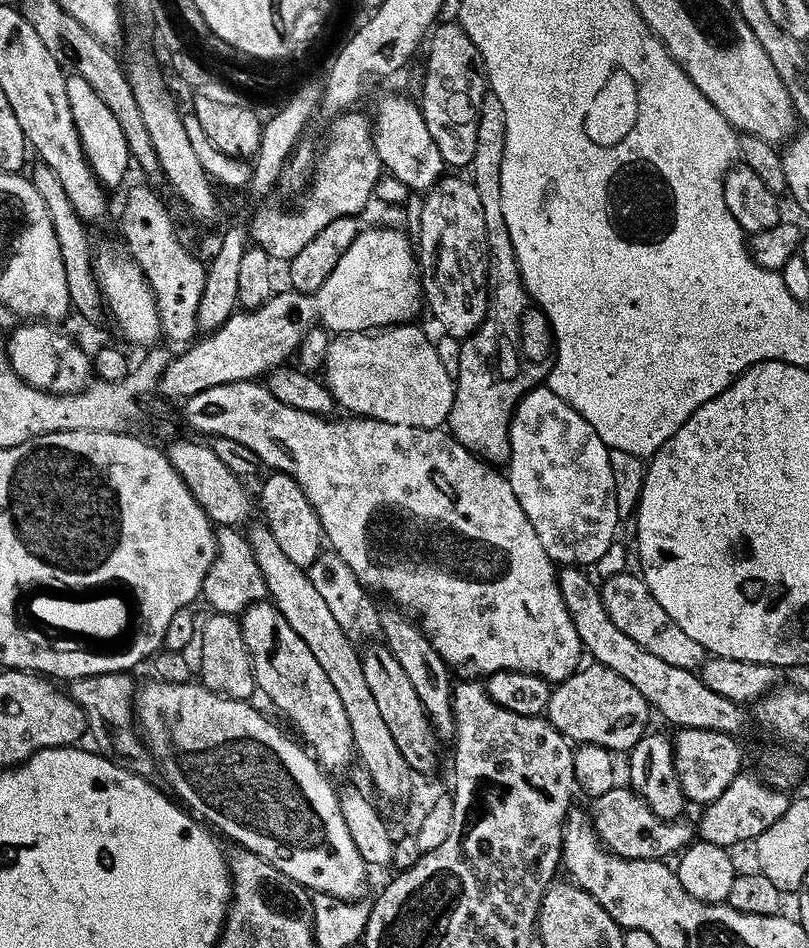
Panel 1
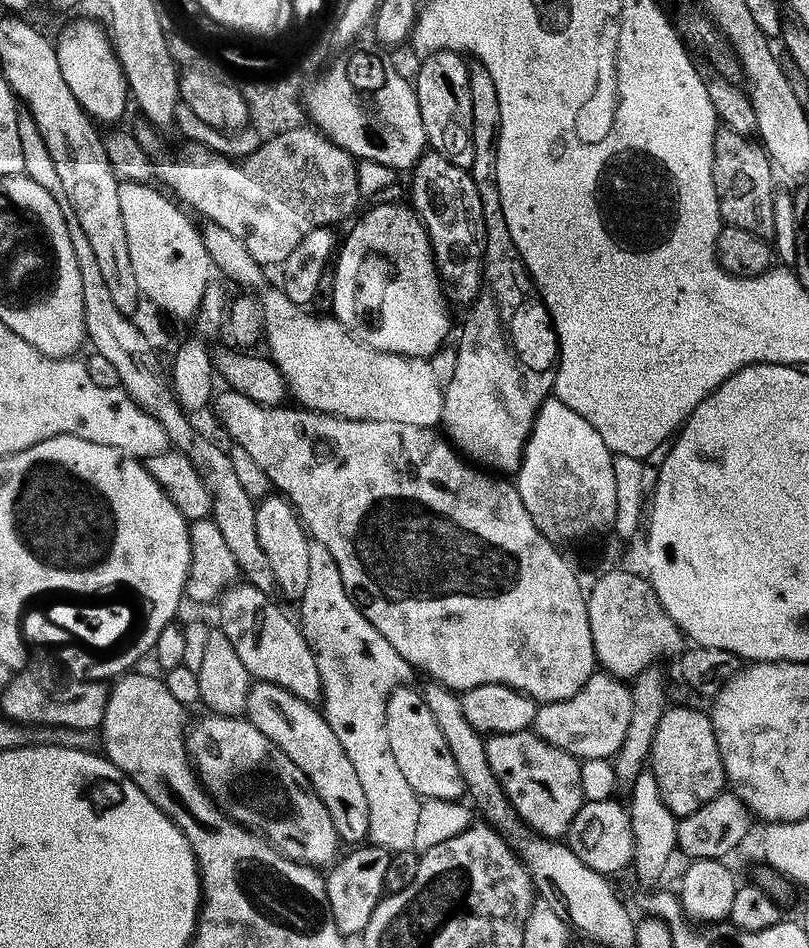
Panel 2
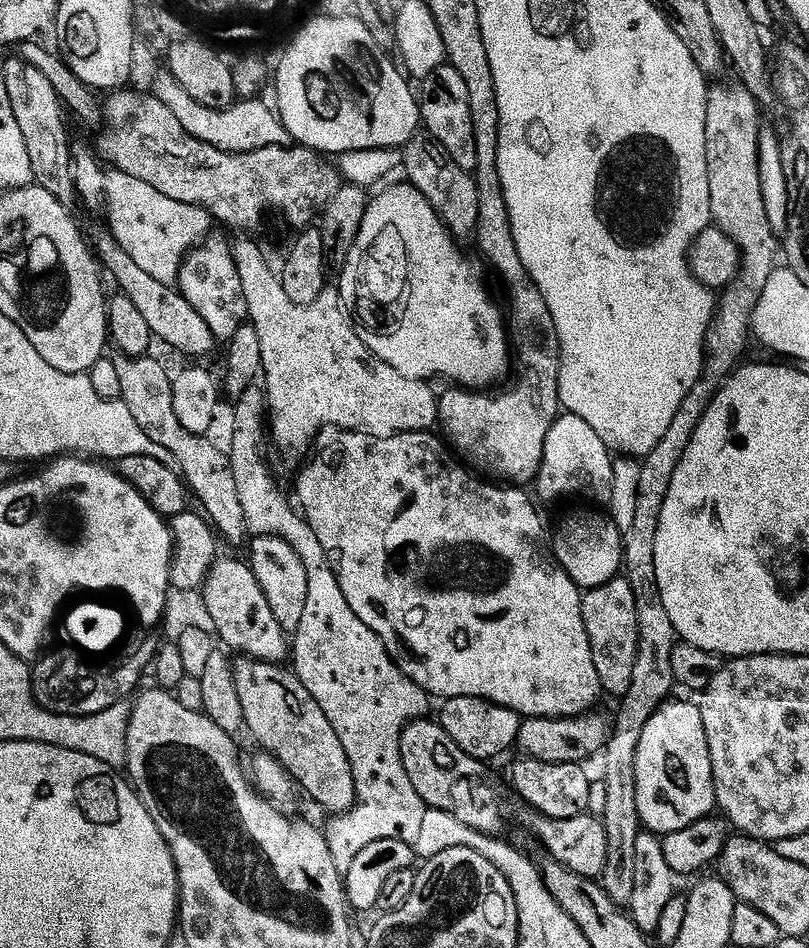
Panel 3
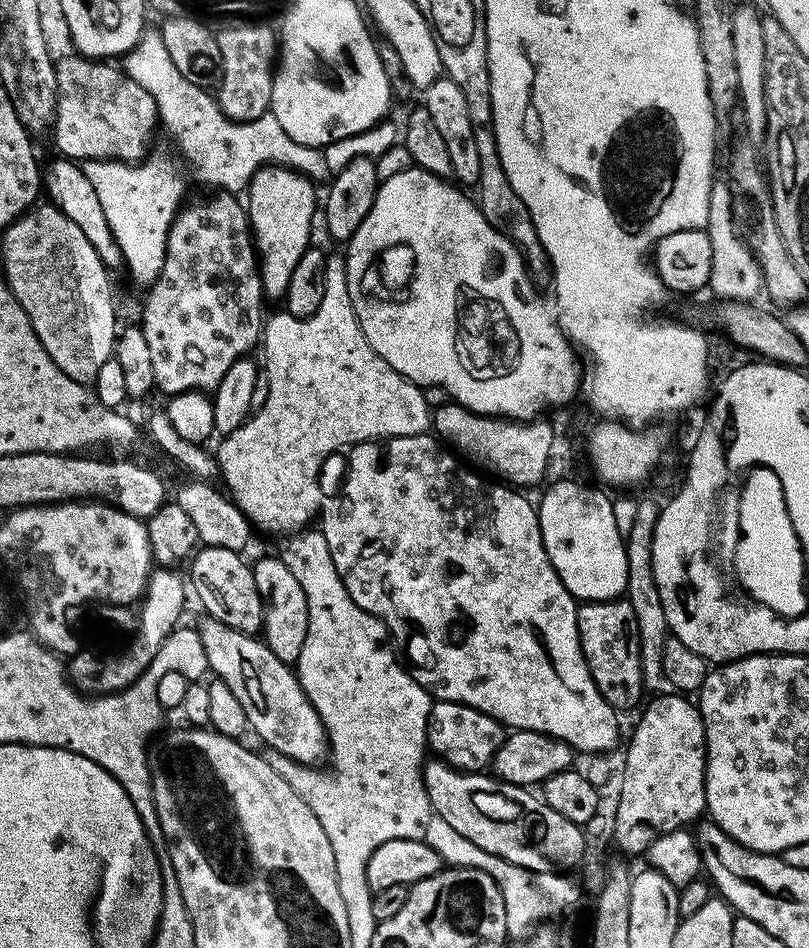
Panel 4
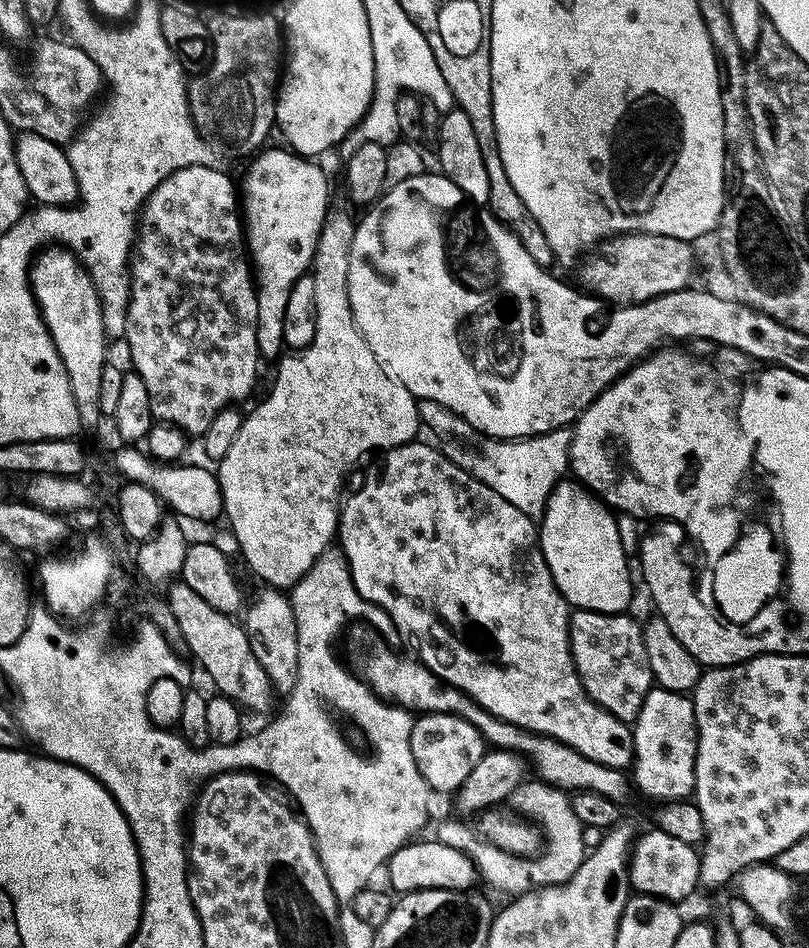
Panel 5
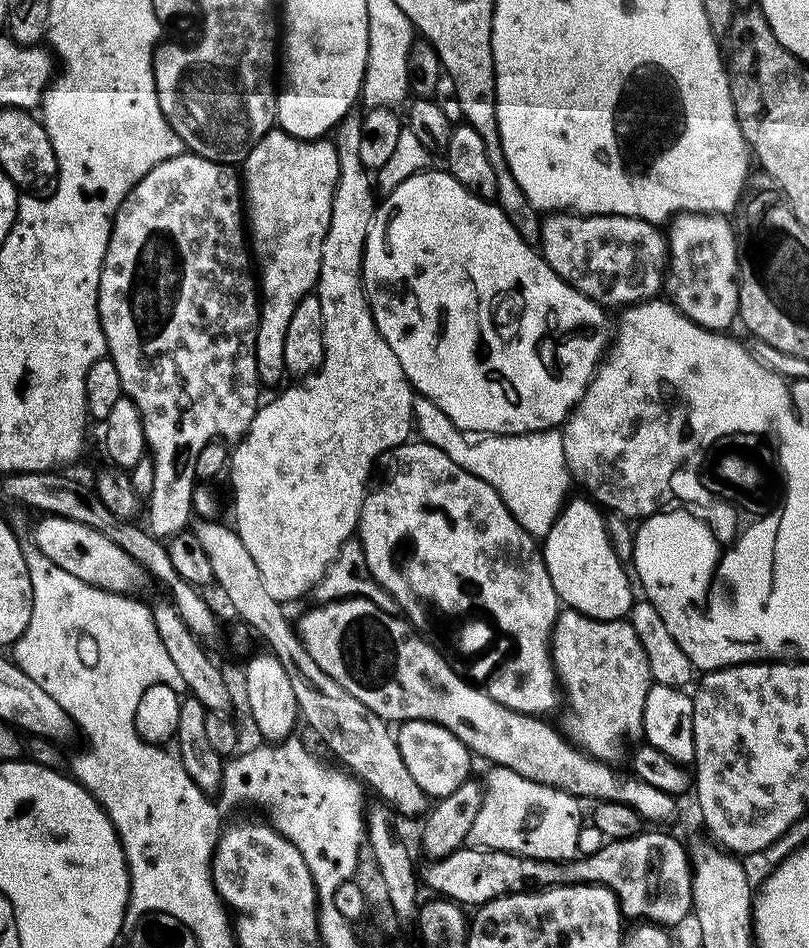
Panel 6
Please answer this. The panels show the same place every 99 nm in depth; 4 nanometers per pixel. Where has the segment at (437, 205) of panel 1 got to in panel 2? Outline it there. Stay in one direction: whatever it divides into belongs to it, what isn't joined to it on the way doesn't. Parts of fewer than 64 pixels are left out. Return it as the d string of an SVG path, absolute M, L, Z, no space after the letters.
M428 150L411 169L410 176L410 204L428 232L445 297L452 306L472 304L479 292L481 295L484 282L486 218L482 214L482 194L478 194L471 171L454 166L442 154Z

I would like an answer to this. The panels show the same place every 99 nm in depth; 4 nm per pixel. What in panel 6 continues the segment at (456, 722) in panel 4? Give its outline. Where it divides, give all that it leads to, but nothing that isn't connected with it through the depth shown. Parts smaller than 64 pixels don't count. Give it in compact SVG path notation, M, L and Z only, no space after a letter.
M405 720L395 729L394 735L402 758L406 762L406 770L410 770L414 782L418 782L418 786L423 792L439 798L449 796L451 792L461 791L463 784L460 783L467 778L468 771L471 770L472 763L474 763L474 757L468 747L453 732L446 730L446 726L435 724L429 720Z

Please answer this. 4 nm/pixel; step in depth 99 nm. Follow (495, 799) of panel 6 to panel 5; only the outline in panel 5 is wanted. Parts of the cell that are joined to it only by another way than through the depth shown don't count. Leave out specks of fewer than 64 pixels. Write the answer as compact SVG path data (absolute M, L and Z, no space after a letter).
M532 778L512 791L510 804L517 808L513 809L521 817L527 818L538 829L546 845L543 854L535 858L513 856L503 852L498 846L489 844L473 829L472 833L464 824L446 825L438 832L438 839L446 846L454 846L454 850L466 853L476 864L476 871L483 879L485 876L494 887L505 888L506 891L512 892L508 894L519 894L534 888L548 888L552 884L565 884L574 874L574 870L582 866L586 855L586 847L584 848L586 832L580 819L574 814L569 793Z

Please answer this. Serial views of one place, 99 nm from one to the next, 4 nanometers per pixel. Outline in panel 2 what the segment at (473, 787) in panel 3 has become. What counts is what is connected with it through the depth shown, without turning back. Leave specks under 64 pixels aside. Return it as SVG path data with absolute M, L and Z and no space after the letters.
M401 686L389 694L384 711L384 729L390 754L394 754L394 762L398 762L402 778L410 782L417 796L425 800L459 801L460 795L465 795L458 762L454 762L454 754L450 754L446 738L436 725L434 714L430 714L430 706L426 706L423 695L417 689L415 692L412 686Z

